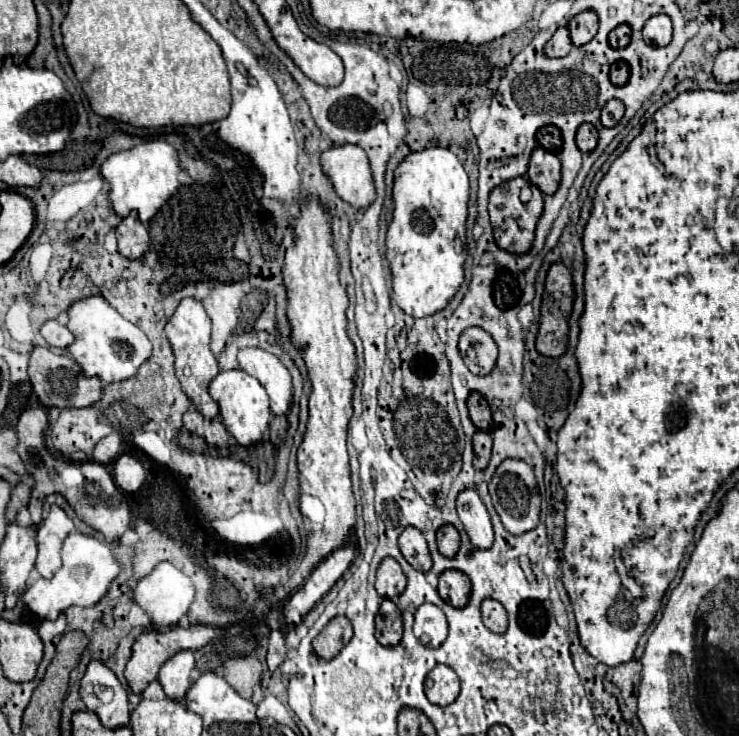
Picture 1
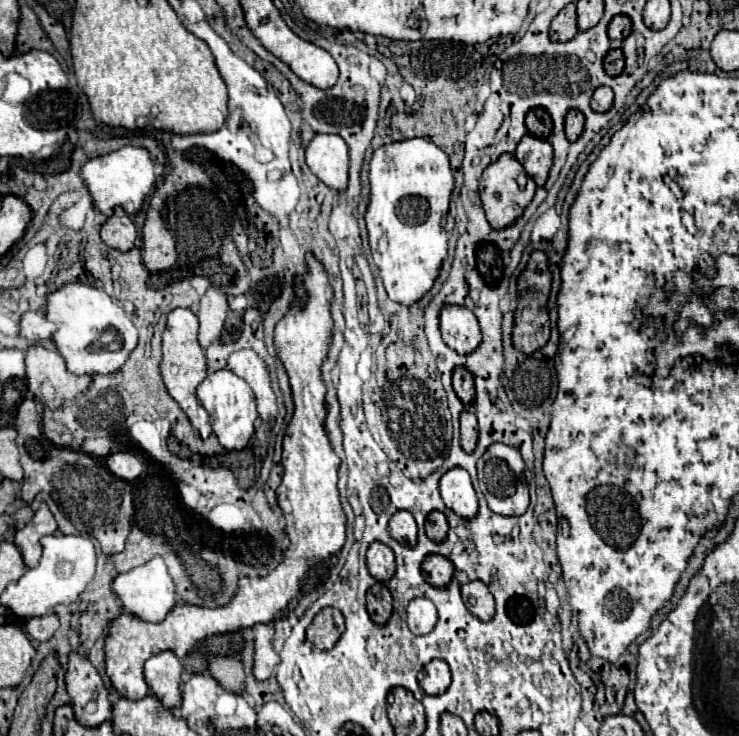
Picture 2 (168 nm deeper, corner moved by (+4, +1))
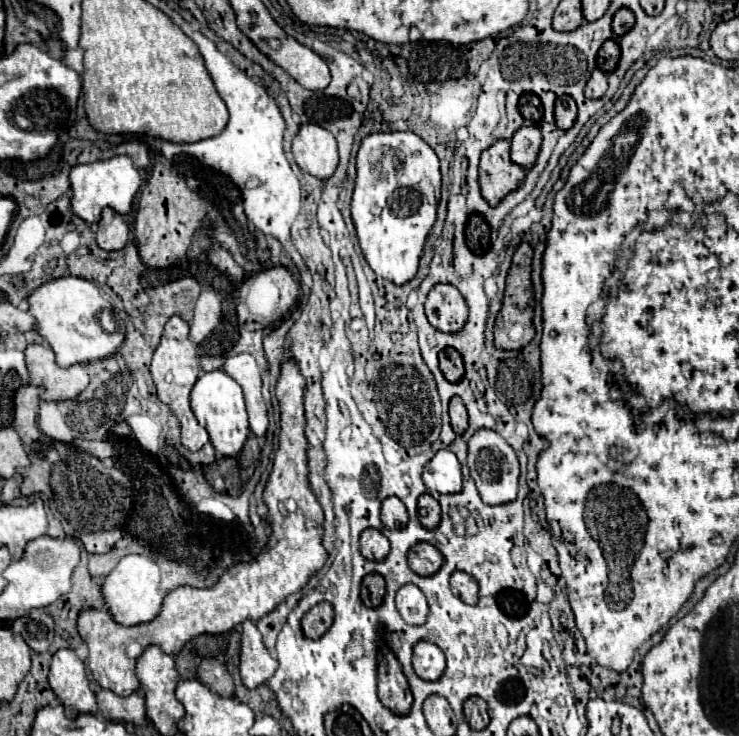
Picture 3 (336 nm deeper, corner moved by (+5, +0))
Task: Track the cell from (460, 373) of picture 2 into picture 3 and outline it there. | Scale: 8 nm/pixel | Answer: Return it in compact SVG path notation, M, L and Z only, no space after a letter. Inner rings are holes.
M444 348L438 354L438 362L440 362L442 374L450 382L458 382L462 378L462 374L464 374L464 362L462 362L462 356L454 348Z

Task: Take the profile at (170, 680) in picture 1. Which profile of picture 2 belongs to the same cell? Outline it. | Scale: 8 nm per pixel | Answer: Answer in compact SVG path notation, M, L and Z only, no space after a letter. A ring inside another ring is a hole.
M161 651L145 663L147 685L169 709L177 707L181 701L181 673L183 659L179 659L173 651Z

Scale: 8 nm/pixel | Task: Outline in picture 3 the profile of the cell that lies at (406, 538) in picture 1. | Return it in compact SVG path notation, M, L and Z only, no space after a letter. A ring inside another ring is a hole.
M388 496L388 498L382 502L380 518L382 518L382 524L384 524L386 528L392 528L392 530L406 526L406 522L408 522L408 512L406 512L404 502L398 500L396 496Z

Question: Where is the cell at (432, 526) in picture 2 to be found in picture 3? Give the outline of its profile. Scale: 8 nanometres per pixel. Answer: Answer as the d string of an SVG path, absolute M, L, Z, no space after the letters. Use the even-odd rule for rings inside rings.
M422 494L422 496L418 498L418 510L420 510L420 514L422 514L422 524L424 524L424 528L434 528L434 526L438 526L438 522L440 522L440 504L438 504L438 500L436 500L434 496Z

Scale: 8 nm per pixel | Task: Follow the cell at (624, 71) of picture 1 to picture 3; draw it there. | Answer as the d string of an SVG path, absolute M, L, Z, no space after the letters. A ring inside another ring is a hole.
M606 40L598 50L598 58L596 58L598 68L608 74L618 66L618 60L620 60L620 46L614 40Z

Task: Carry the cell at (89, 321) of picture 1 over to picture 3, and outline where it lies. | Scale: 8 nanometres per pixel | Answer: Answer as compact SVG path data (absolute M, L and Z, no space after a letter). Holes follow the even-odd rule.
M62 276L50 282L44 282L28 296L28 312L36 318L36 332L50 344L56 354L58 366L72 366L72 364L86 364L92 360L108 358L118 352L124 344L126 326L120 316L114 314L114 308L108 300L100 296L100 290L94 282L78 278L78 276ZM108 310L114 314L116 330L108 332L102 322L100 314Z

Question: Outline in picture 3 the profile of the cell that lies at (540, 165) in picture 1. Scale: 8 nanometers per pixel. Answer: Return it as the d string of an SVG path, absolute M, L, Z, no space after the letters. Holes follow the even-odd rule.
M526 124L514 132L510 144L512 144L510 154L512 154L514 162L518 162L522 168L530 168L538 154L538 146L542 144L542 134L540 134L538 126Z

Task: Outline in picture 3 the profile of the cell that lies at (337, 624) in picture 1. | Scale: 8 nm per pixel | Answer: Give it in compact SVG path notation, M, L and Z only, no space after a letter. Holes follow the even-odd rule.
M318 602L302 616L302 630L308 638L320 638L334 622L334 610L330 602Z

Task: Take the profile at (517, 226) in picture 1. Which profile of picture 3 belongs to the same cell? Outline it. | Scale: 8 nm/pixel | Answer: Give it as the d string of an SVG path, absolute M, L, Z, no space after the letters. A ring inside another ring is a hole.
M496 140L480 156L480 188L482 196L496 206L524 178L524 168L510 160L510 142Z

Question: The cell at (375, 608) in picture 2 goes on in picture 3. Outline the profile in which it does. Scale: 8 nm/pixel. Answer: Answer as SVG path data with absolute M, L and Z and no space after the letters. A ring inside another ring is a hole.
M368 574L362 578L362 588L360 588L360 598L366 606L374 608L382 604L382 598L386 594L386 584L380 574Z

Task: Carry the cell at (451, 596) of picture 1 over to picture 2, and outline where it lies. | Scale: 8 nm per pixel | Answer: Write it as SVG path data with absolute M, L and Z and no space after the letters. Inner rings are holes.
M429 555L421 567L423 577L429 585L437 587L437 589L445 589L455 573L455 567L449 559L441 557L441 555Z

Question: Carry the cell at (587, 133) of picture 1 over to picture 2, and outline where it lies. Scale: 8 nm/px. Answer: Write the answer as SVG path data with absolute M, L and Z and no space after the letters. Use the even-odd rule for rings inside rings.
M571 109L565 117L565 135L567 135L567 139L577 141L583 133L583 127L585 127L585 115L581 111Z

